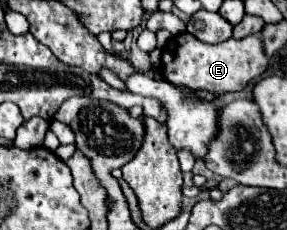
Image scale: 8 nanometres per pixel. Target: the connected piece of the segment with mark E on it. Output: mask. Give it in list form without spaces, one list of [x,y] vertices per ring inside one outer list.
[[[189,32],[177,34],[177,38],[169,40],[161,56],[163,74],[171,76],[169,82],[185,84],[193,90],[207,90],[207,92],[213,92],[215,96],[243,90],[251,80],[261,76],[261,72],[267,68],[267,62],[269,60],[263,52],[263,44],[259,36],[247,36],[243,40],[229,38],[219,44],[205,44]]]

